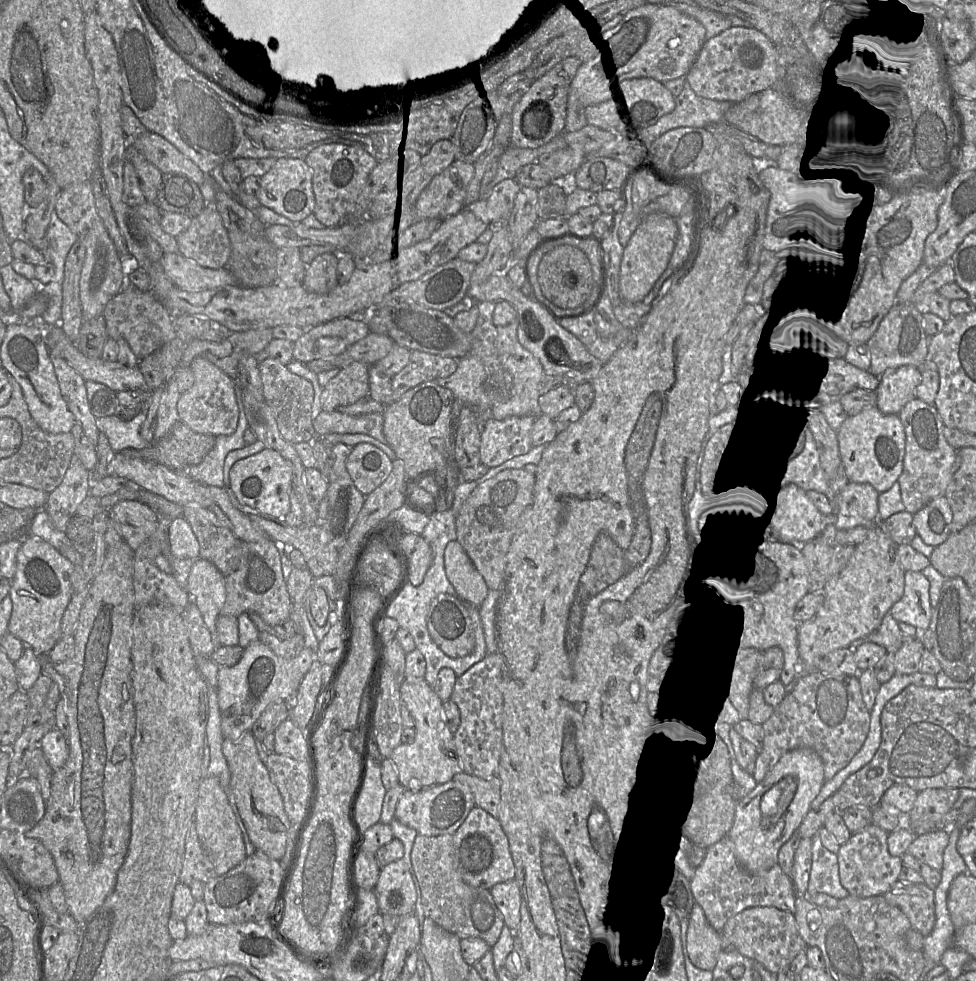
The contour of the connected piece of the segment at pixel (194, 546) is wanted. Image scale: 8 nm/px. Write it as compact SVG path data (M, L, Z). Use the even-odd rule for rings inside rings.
M184 516L167 522L169 553L181 559L200 559L200 546Z

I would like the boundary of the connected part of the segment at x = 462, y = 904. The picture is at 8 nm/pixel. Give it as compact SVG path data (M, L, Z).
M418 834L411 850L411 863L420 885L425 917L455 933L460 939L478 937L493 947L505 925L504 917L489 889L471 887L458 874L454 866L453 835Z

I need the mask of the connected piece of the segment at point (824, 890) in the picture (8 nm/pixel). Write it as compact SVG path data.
M817 832L812 837L812 868L807 896L820 893L838 900L850 895L840 882L838 856L822 845Z

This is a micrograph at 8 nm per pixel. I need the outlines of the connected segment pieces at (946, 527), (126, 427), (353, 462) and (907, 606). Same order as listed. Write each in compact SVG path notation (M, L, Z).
M941 496L913 514L913 524L923 542L936 547L950 535L952 518L948 500L945 496Z
M140 413L130 421L124 421L117 415L98 419L100 432L103 432L114 452L125 449L143 449L150 444L140 435L140 429L146 419L145 413Z
M370 443L353 446L345 465L355 486L364 496L381 485L393 468L389 457Z
M905 571L904 593L889 610L898 622L910 624L925 631L931 622L930 582L922 572Z

